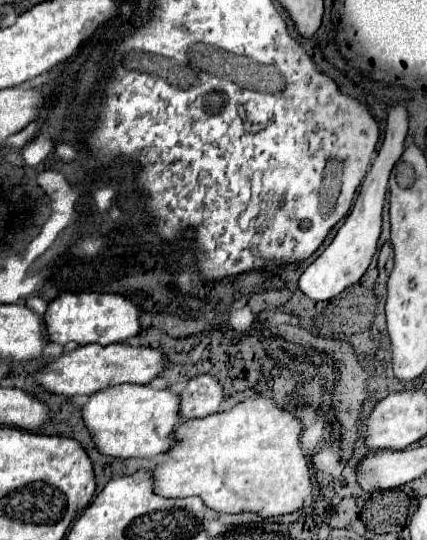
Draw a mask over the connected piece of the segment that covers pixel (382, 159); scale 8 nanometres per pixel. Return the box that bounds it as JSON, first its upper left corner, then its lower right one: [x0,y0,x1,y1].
[300,105,408,301]

